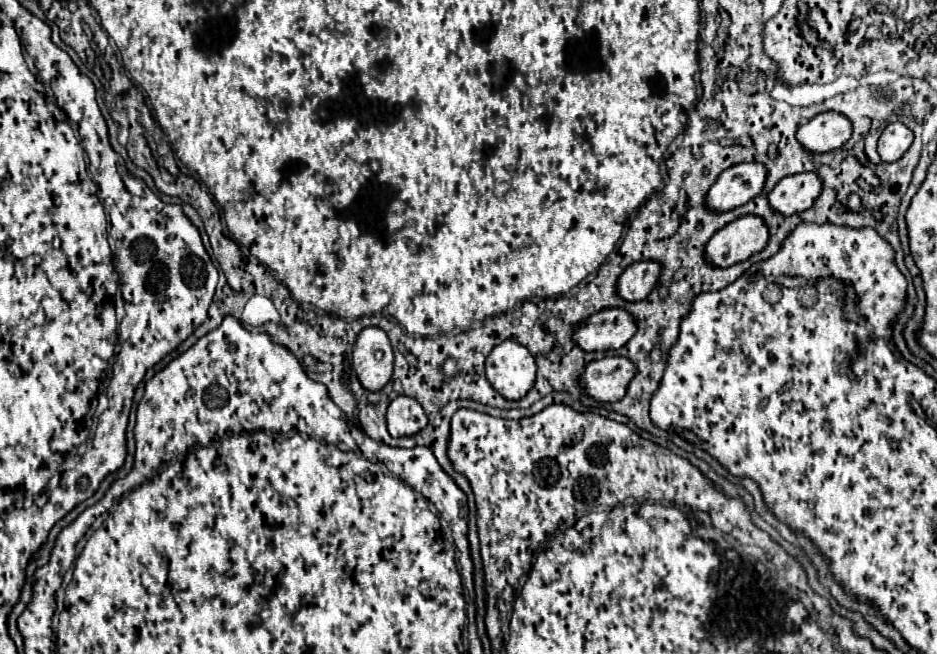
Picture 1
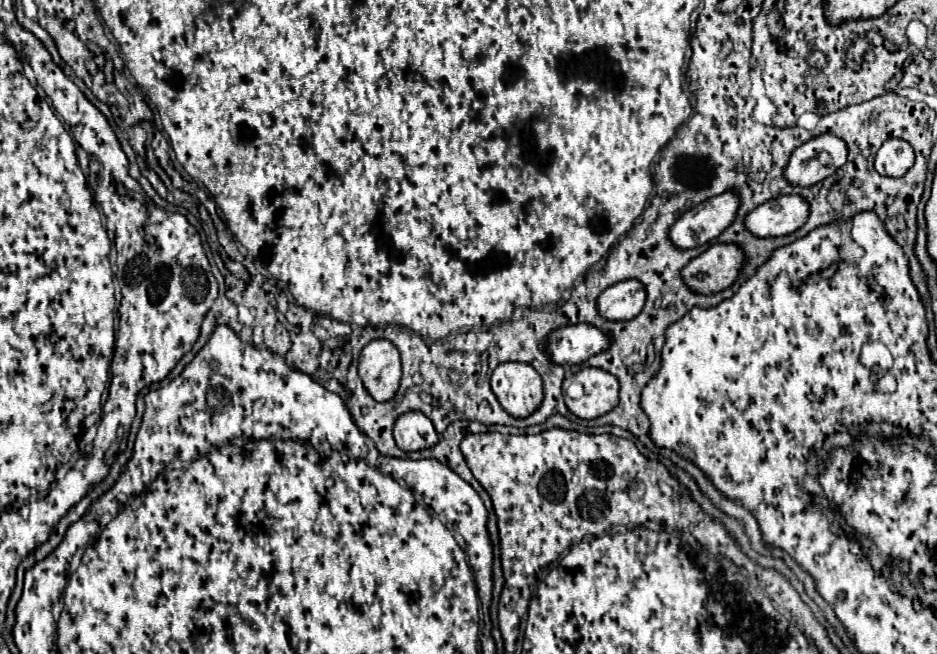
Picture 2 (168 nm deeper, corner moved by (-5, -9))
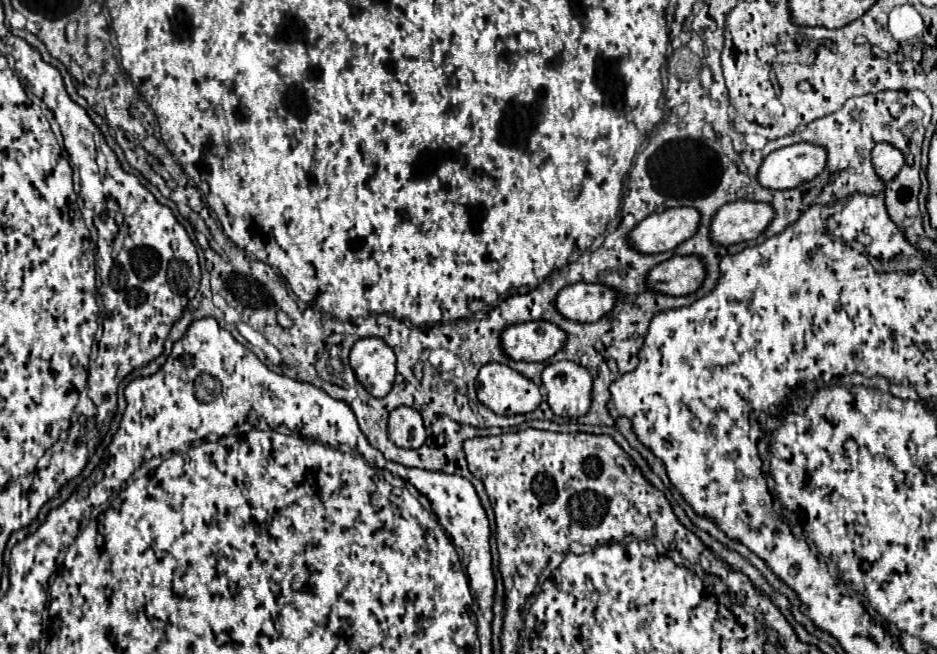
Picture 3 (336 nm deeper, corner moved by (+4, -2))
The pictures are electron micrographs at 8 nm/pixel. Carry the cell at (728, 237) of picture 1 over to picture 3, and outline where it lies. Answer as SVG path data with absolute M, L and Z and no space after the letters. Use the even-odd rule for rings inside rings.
M673 256L647 272L647 286L667 296L687 296L695 292L705 278L705 266L697 256Z

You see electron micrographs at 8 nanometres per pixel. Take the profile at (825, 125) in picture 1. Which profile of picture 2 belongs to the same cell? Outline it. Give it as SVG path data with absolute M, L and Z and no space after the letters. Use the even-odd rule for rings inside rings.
M824 133L802 143L792 153L784 175L792 185L808 187L826 179L838 167L842 167L846 163L846 155L848 145L840 137Z

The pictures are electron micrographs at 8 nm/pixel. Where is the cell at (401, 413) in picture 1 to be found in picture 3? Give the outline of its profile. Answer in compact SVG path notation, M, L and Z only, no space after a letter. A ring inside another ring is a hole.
M401 406L389 414L389 440L399 448L419 448L425 442L425 426L421 414Z

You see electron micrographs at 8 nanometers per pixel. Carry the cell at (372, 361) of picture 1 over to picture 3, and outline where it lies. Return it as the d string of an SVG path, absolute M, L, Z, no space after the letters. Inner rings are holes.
M363 338L351 348L351 368L363 388L383 398L395 380L395 354L381 338Z

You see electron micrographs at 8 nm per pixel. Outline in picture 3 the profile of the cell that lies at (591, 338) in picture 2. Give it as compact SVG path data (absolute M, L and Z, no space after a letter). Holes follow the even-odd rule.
M545 320L513 324L499 338L503 352L523 362L545 362L565 344L565 332Z

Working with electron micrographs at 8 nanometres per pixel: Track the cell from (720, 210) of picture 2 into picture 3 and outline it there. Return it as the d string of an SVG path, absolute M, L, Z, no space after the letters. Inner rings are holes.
M669 208L641 220L631 230L629 244L641 254L659 254L675 250L683 240L691 238L699 226L695 208Z

